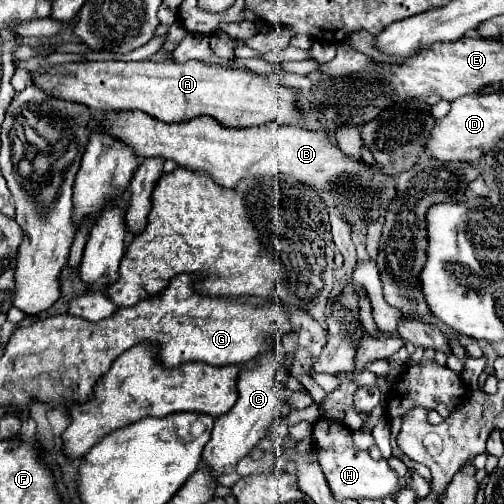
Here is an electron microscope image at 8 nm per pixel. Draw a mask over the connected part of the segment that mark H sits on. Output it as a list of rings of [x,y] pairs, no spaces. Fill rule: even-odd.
[[[320,416],[312,426],[312,438],[316,442],[320,466],[322,466],[322,472],[326,476],[326,482],[328,482],[334,498],[338,498],[338,500],[346,500],[346,498],[382,500],[384,496],[388,496],[388,494],[394,496],[404,488],[404,484],[400,482],[400,478],[388,466],[386,460],[374,460],[368,452],[362,452],[354,446],[352,432],[344,426],[344,422]]]

